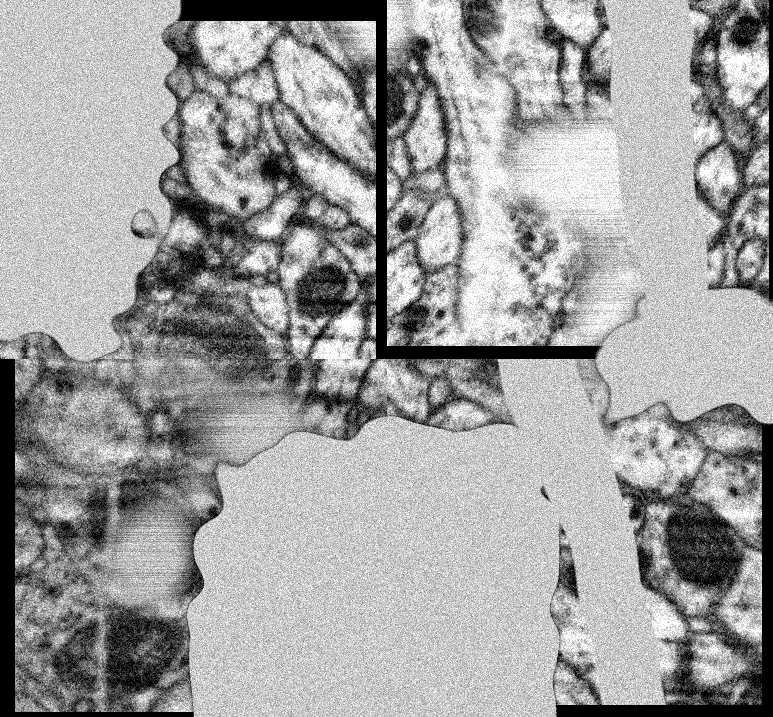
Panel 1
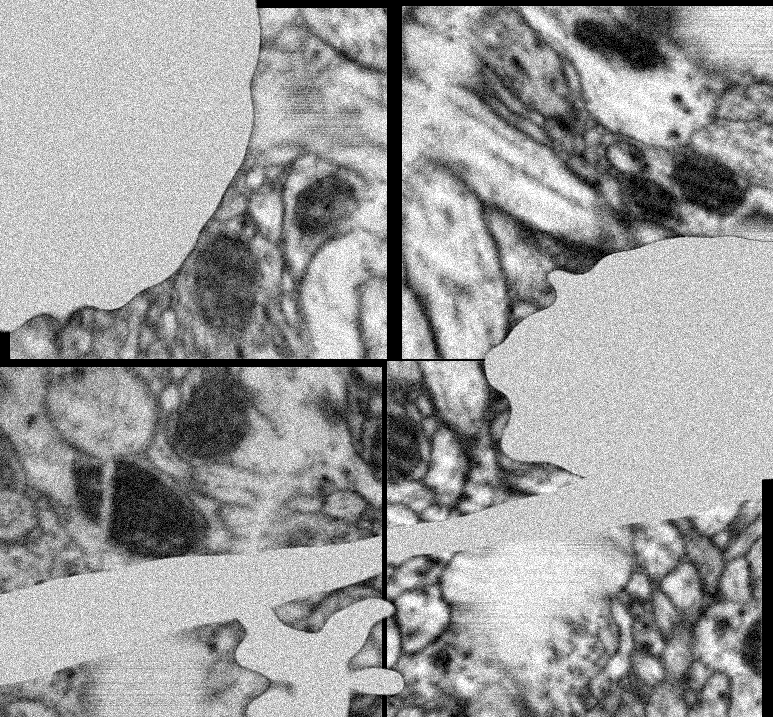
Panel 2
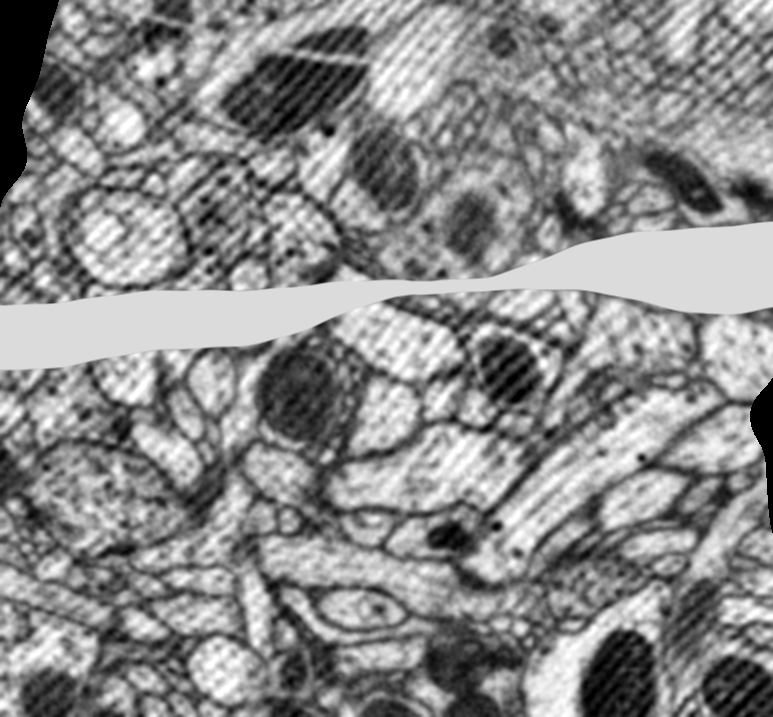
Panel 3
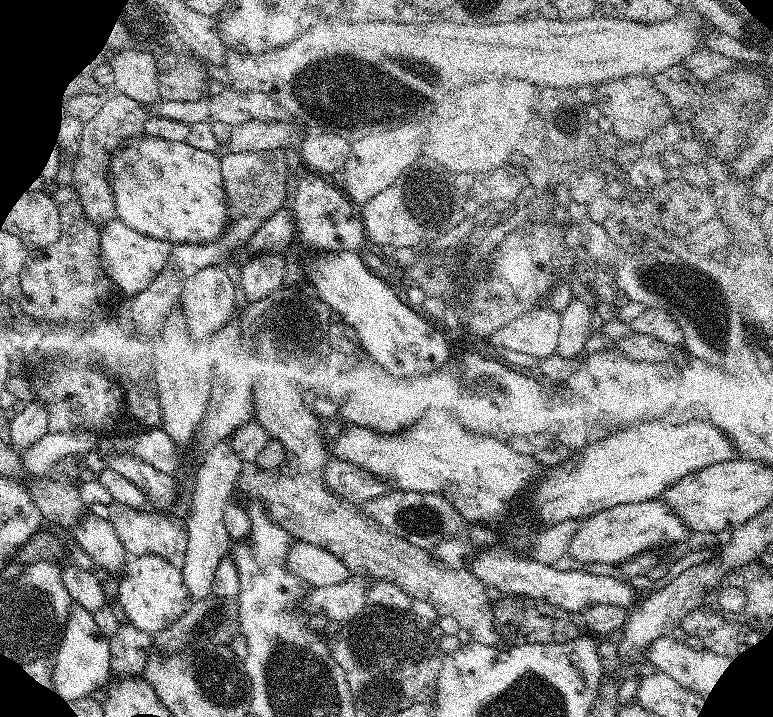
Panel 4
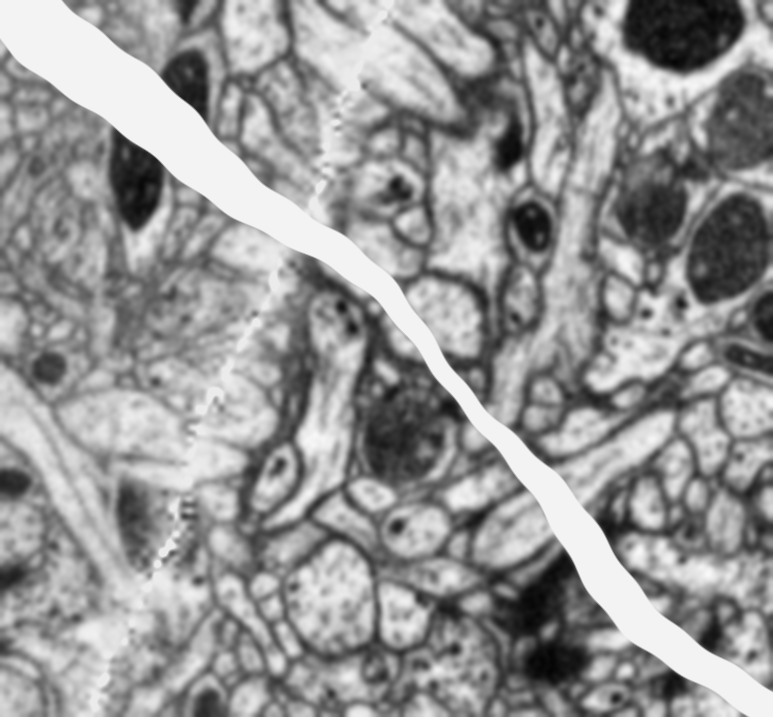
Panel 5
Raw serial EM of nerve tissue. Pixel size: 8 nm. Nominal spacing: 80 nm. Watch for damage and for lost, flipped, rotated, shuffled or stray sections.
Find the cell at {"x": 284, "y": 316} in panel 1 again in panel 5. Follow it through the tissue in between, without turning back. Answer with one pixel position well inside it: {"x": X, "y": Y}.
{"x": 247, "y": 243}

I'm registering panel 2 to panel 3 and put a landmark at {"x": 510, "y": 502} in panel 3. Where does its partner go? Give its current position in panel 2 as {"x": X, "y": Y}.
{"x": 464, "y": 157}

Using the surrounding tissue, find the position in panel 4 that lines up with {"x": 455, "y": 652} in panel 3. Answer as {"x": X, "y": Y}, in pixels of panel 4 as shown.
{"x": 382, "y": 623}

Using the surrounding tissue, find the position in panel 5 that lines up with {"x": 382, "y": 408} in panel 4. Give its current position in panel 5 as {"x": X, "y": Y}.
{"x": 450, "y": 324}

